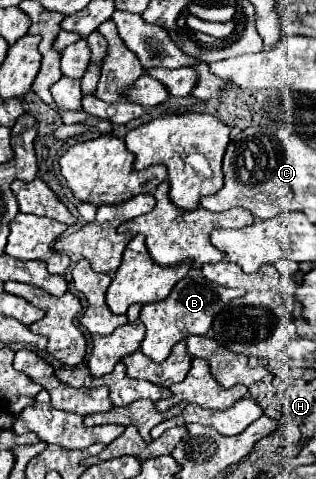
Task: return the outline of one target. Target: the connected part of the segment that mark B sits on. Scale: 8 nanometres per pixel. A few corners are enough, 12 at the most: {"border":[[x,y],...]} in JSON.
{"border":[[192,268],[170,296],[142,308],[140,350],[154,362],[204,336],[244,290]]}

